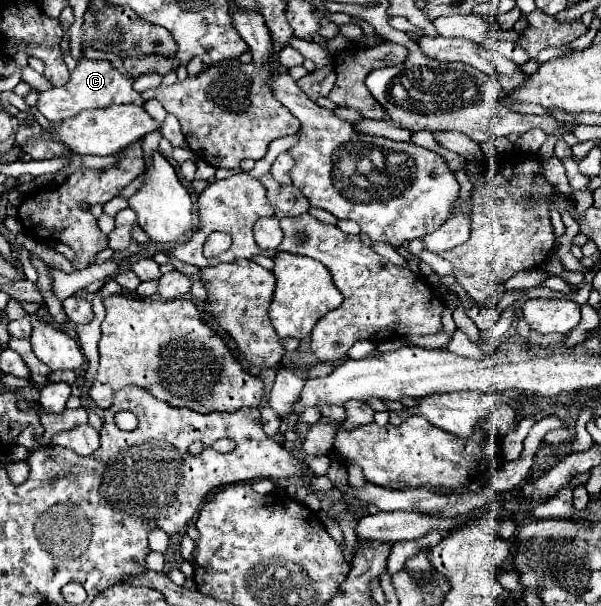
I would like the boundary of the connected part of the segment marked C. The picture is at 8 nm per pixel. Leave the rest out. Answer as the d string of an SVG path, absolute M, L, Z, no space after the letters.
M80 58L78 66L70 72L70 80L64 86L52 86L50 90L40 92L36 108L52 122L60 124L62 120L74 118L78 112L88 110L88 108L106 108L112 104L144 104L144 98L140 92L132 88L132 76L126 72L120 72L114 68L110 60L90 60L90 58Z

